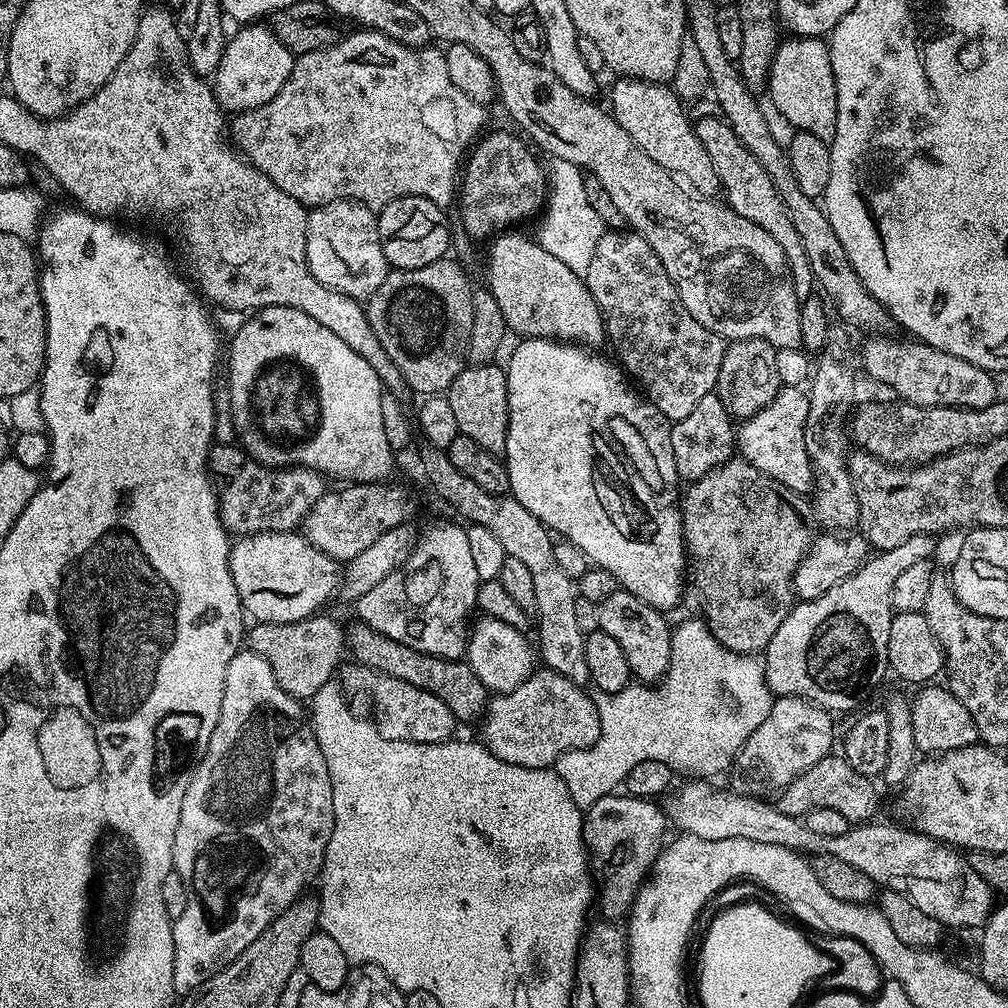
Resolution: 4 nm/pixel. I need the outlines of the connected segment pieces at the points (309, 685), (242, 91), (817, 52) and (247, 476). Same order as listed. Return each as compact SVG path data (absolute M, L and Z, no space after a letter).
M316 614L307 620L285 624L256 622L246 632L247 647L270 662L270 670L274 670L278 686L301 702L311 701L322 686L330 683L340 664L340 655L346 652L345 629L342 624L340 628L338 621L324 615Z
M244 26L241 32L231 33L225 43L222 62L218 62L214 73L214 91L216 101L228 114L249 112L252 108L261 108L274 94L286 86L292 73L294 55L275 37L269 27Z
M788 38L776 52L776 60L768 75L767 95L772 95L772 104L789 120L793 129L814 134L814 138L831 141L838 126L838 94L834 82L834 70L830 62L830 47L820 38Z
M232 442L213 443L208 452L208 470L220 505L220 522L237 537L299 529L314 502L326 491L325 477L319 472L309 468L267 468Z

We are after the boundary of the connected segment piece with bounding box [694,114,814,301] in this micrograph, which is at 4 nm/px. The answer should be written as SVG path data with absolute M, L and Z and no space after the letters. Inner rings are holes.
M719 115L704 116L700 121L697 119L694 127L696 136L702 142L706 154L710 154L714 162L714 170L720 179L723 195L728 195L726 197L728 207L742 214L742 218L750 218L750 222L760 224L762 230L766 230L766 234L773 236L778 246L782 246L792 269L792 285L796 291L797 301L805 300L807 296L813 295L814 281L810 270L810 258L806 258L802 250L798 230L794 230L794 222L790 222L790 214L778 190L774 190L774 182L770 182L770 174L762 170L758 158L754 158L754 154L750 154L750 150L742 146L738 134L734 134L728 121Z

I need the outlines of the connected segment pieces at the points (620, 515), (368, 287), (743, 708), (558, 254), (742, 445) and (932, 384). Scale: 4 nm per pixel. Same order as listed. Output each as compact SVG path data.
M524 338L519 341L520 345L512 352L512 357L506 363L506 371L508 374L508 433L506 434L506 450L504 456L508 466L508 486L510 495L519 502L522 506L526 506L526 510L530 510L530 514L534 514L534 518L538 518L544 527L551 530L557 537L567 538L570 542L574 542L574 546L578 546L583 550L589 561L595 567L606 570L610 574L614 574L617 585L623 591L634 594L634 598L642 598L642 602L646 602L651 608L657 608L659 612L668 614L671 613L671 608L675 606L680 600L680 595L684 592L684 568L686 572L686 549L684 547L684 521L682 519L682 508L678 501L681 499L681 489L676 489L678 485L678 477L676 474L676 467L674 466L674 450L670 446L670 434L672 433L670 421L668 421L662 413L656 409L633 385L630 383L629 377L626 375L619 363L613 362L611 359L603 360L600 356L595 356L595 351L585 350L580 346L573 346L567 342L557 342L555 340L541 340L539 338Z
M335 200L309 211L306 258L308 268L320 284L361 302L367 301L378 286L382 286L390 271L382 250L377 213L364 204L357 204L355 200Z
M700 619L684 620L672 628L670 666L659 683L653 686L648 682L630 682L617 692L596 692L594 699L600 719L598 742L589 748L562 754L554 765L562 782L566 782L566 790L570 790L570 798L574 798L582 810L595 809L603 796L611 797L611 792L627 781L630 770L634 770L638 762L662 762L673 773L680 775L681 772L684 778L716 778L712 776L727 773L746 738L766 722L774 693L768 688L763 663L755 655L731 652L722 646L707 623Z
M551 157L546 164L548 195L544 222L538 235L538 242L554 258L559 258L570 270L581 276L587 273L594 247L604 235L606 226L587 201L584 174L580 166L565 159Z
M781 387L776 397L762 410L739 425L735 447L739 455L750 466L762 470L770 478L782 482L790 490L801 494L812 491L812 467L806 454L806 414L808 413L808 397L800 388Z
M872 338L868 345L864 348L864 372L872 380L877 380L880 384L885 384L888 388L893 388L897 392L899 399L905 404L913 404L914 406L922 406L923 408L985 408L993 404L998 399L998 392L996 392L997 377L993 373L986 371L984 368L974 366L970 362L966 362L962 358L954 358L954 354L946 354L942 350L938 350L929 344L922 344L919 342L908 342L912 344L902 344L898 340L880 340L884 338Z

